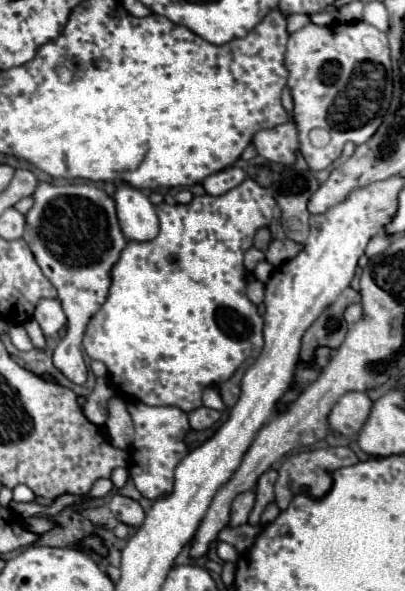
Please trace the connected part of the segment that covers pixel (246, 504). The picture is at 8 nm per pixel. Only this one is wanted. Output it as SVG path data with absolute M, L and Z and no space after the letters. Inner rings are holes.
M247 491L243 495L239 495L233 505L231 505L231 515L229 515L229 527L239 527L243 523L247 523L247 517L251 513L251 507L255 503L255 493Z

